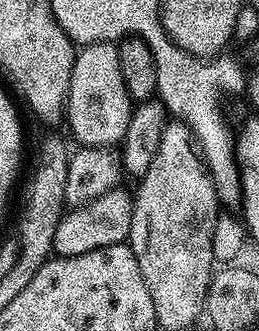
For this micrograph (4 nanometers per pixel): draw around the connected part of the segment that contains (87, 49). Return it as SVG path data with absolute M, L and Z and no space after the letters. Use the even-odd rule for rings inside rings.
M116 43L87 44L74 55L71 82L67 97L67 120L78 145L105 150L109 144L120 145L127 134L134 101L127 94L123 70L119 66L119 47Z

